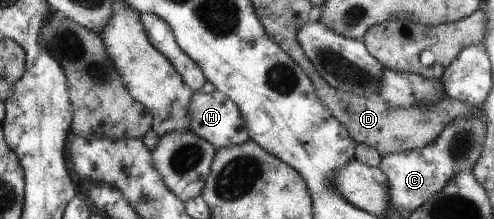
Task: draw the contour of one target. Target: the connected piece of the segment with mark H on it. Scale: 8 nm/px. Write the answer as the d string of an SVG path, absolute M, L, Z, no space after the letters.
M217 89L211 93L195 92L186 111L190 115L190 131L218 148L239 145L250 138L237 104Z

